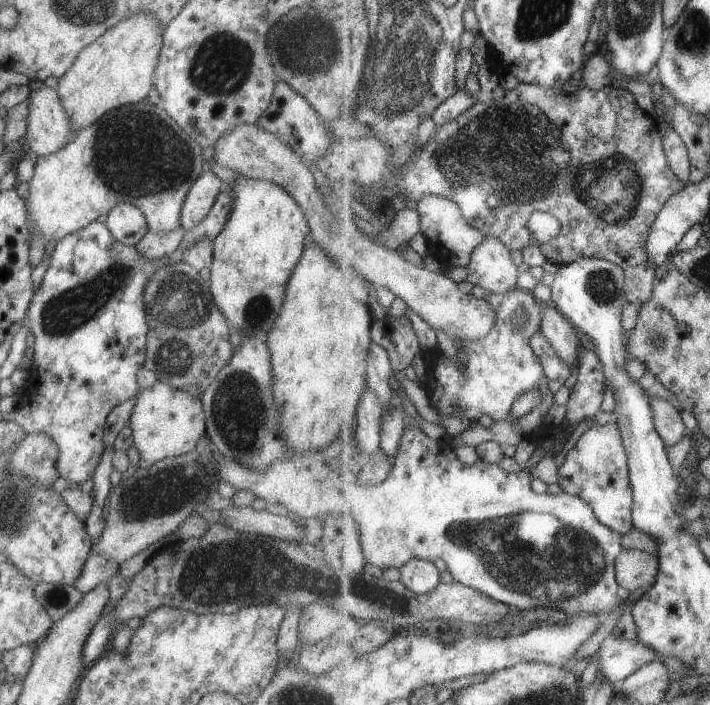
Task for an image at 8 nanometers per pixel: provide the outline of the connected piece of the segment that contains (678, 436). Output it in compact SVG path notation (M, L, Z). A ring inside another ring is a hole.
M650 396L650 400L655 412L657 432L660 432L667 448L669 445L677 444L689 434L681 413L671 402L657 396Z

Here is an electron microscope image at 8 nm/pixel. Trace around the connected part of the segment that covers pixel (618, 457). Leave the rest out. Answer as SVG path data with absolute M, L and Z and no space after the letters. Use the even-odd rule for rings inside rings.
M605 423L604 425L592 426L586 430L576 442L576 445L567 452L564 461L558 466L558 483L561 490L581 497L587 504L593 507L597 518L609 528L627 534L634 528L634 490L630 479L630 466L628 463L628 453L625 450L624 437L621 429L616 423Z

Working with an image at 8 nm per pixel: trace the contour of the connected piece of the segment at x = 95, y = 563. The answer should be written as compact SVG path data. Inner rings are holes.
M91 551L84 560L80 575L73 585L81 594L85 594L93 585L103 582L117 573L119 565L116 562L108 561Z

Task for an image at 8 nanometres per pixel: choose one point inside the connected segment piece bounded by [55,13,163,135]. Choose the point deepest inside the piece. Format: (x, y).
(117, 69)

